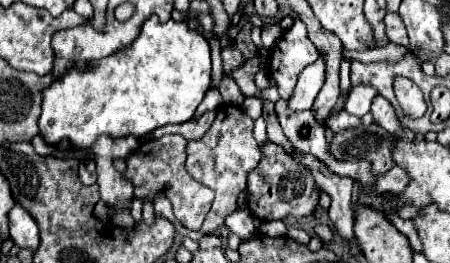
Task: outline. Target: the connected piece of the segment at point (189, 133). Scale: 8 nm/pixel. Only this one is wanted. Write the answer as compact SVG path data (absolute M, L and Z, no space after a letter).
M206 112L200 120L188 120L180 126L162 126L160 130L154 130L150 136L154 138L160 138L160 136L166 136L166 134L182 134L186 140L196 140L196 138L202 138L202 134L208 130L208 126L212 126L216 118L216 112Z

